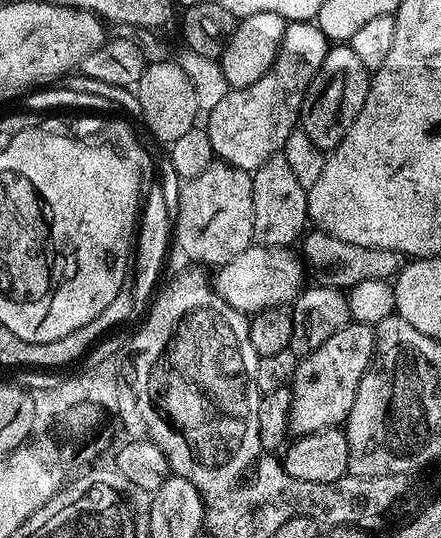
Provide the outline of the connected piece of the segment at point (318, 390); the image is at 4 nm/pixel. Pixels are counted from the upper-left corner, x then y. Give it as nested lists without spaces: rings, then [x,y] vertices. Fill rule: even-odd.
[[[349,323],[324,346],[301,357],[294,371],[290,389],[290,432],[295,437],[311,436],[325,428],[345,425],[356,398],[356,390],[374,361],[374,328],[368,324]]]

